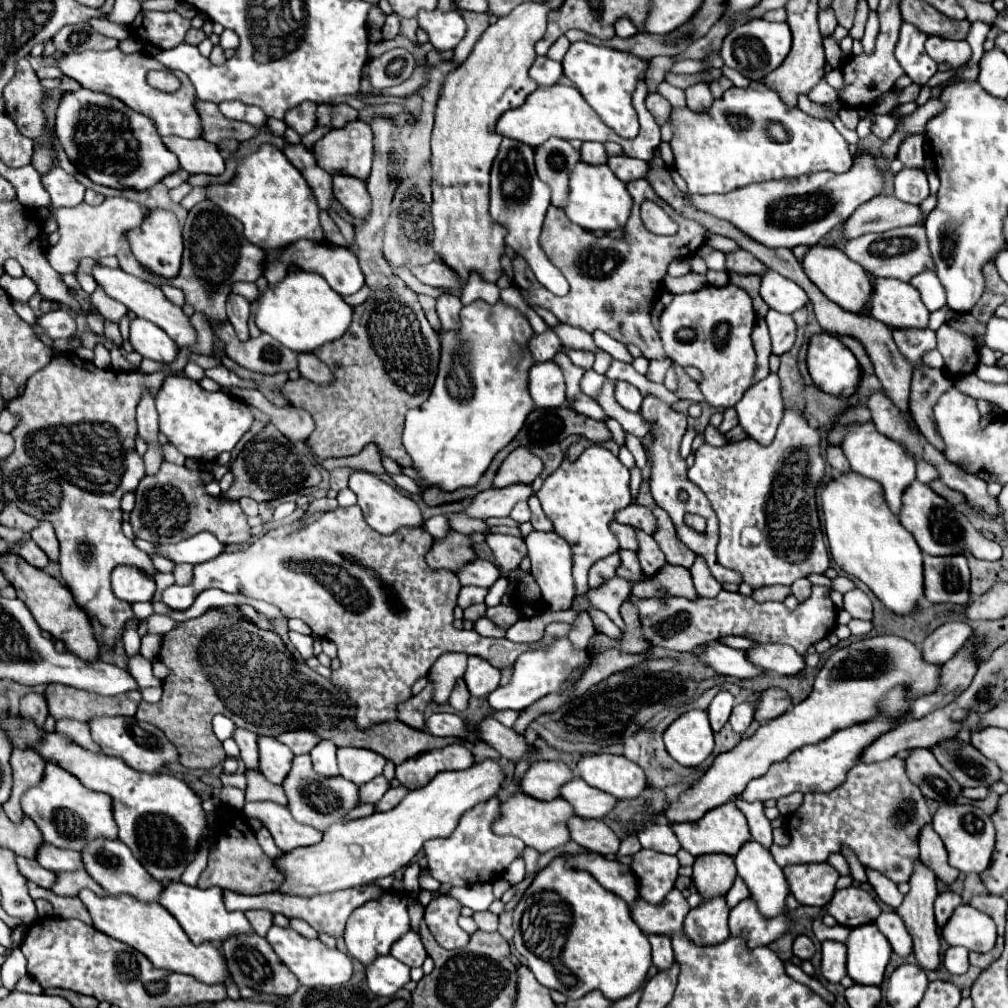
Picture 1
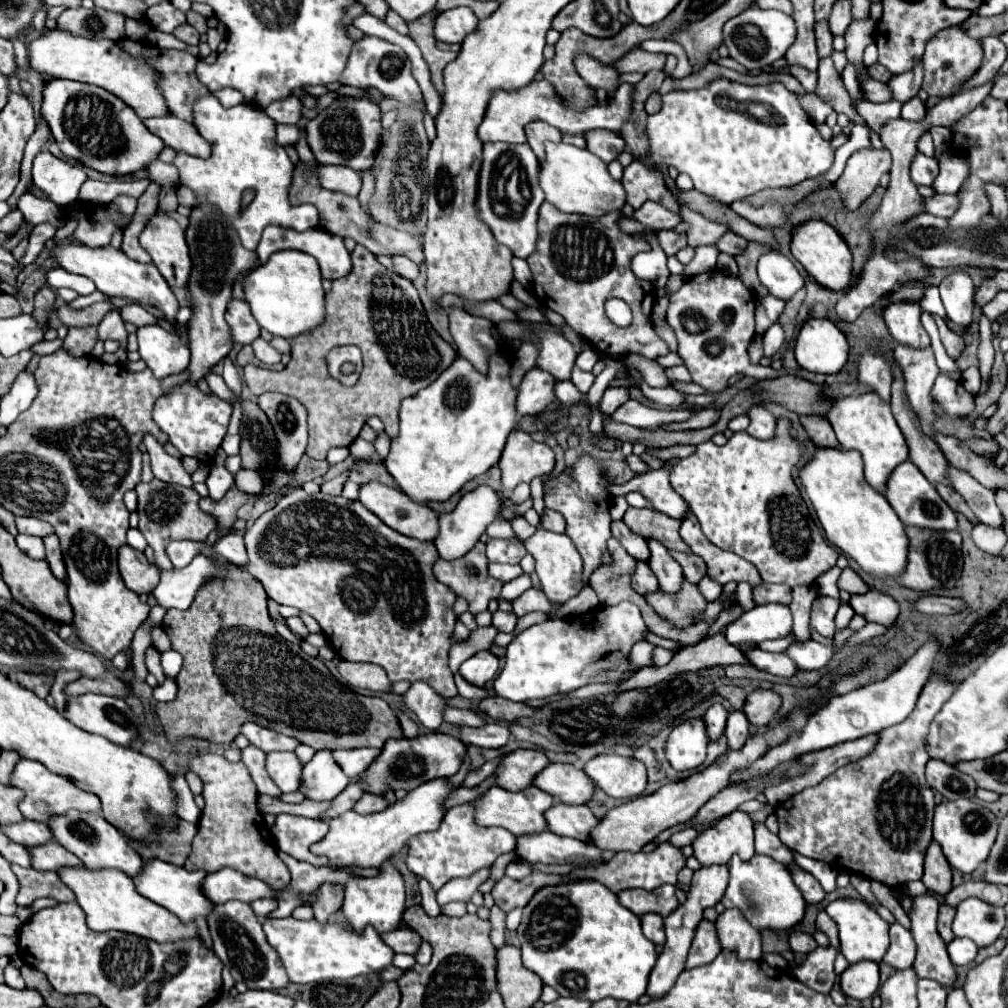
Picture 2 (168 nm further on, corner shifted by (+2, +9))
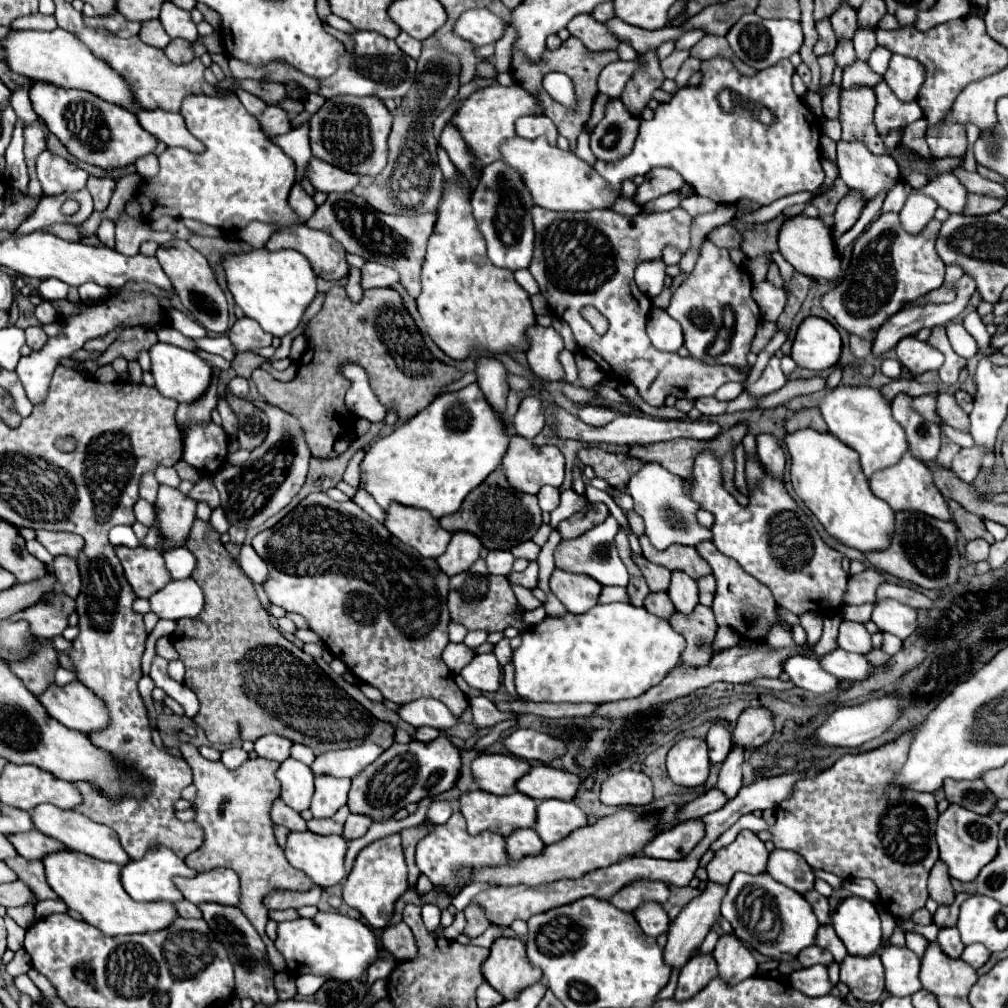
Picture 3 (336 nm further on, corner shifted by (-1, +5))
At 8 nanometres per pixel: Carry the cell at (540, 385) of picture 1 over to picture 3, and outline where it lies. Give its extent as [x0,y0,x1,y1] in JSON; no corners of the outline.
[512,397,544,439]

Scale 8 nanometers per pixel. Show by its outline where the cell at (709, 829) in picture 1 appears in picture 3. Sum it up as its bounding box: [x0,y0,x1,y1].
[708,831,768,885]

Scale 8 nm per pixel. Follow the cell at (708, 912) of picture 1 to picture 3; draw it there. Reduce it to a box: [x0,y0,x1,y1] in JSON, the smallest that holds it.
[674,955,718,1001]

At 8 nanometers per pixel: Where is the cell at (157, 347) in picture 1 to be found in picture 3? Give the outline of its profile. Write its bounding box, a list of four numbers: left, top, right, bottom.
[150,343,212,403]

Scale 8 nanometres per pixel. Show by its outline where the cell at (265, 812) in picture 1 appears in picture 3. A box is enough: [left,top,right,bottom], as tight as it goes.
[284,831,348,887]

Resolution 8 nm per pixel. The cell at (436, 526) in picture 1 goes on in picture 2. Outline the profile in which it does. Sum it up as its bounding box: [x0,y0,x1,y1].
[435,485,503,561]

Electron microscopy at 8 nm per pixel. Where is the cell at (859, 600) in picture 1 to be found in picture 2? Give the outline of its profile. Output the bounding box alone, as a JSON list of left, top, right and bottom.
[849,591,899,627]

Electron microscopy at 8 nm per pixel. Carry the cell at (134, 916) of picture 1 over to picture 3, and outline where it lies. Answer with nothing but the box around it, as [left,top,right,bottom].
[42,851,176,935]

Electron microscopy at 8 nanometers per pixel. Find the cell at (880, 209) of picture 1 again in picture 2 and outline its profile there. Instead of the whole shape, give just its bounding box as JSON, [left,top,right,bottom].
[923,195,957,217]

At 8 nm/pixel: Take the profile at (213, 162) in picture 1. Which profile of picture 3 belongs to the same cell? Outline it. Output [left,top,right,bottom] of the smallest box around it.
[136,109,204,153]

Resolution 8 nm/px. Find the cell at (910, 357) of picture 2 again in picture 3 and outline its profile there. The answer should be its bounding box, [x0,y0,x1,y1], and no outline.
[892,393,940,463]

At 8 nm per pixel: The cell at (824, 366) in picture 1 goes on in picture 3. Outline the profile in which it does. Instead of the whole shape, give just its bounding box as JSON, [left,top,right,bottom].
[792,317,842,371]

